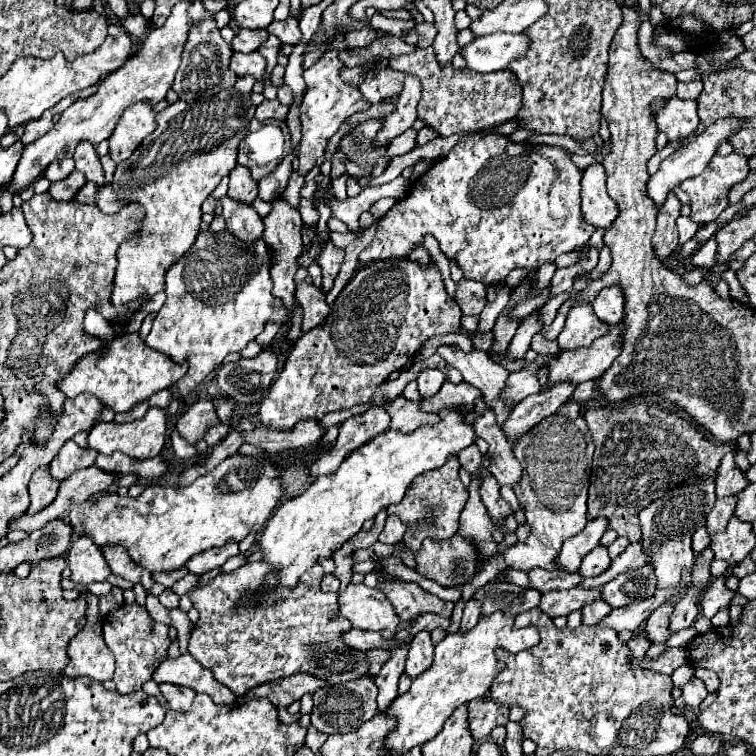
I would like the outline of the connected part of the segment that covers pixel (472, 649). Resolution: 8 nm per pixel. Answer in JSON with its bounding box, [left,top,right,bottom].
[385,611,539,755]

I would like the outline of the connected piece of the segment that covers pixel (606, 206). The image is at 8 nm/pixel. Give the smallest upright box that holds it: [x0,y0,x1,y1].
[581,161,617,229]

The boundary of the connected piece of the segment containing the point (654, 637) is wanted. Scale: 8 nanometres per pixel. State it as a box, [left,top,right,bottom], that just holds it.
[647,601,673,643]

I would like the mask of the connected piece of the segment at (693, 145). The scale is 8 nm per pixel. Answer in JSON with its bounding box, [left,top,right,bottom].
[647,117,743,209]

